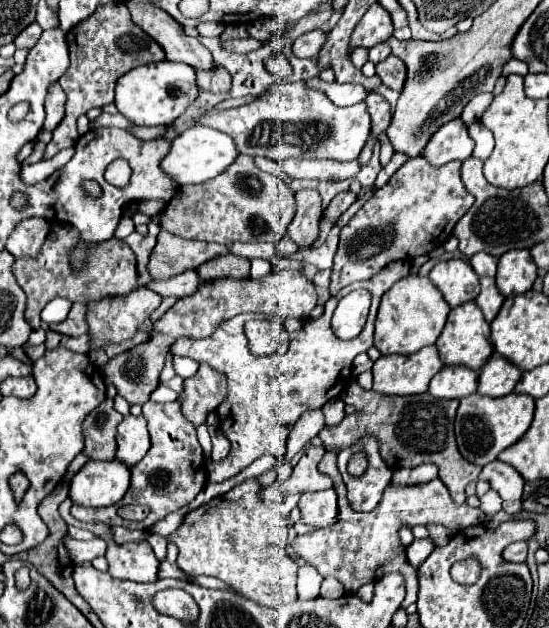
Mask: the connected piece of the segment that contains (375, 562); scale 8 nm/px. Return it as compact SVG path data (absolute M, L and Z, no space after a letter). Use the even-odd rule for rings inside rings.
M325 452L325 456L319 462L319 472L327 474L333 480L333 490L337 492L337 498L339 498L339 522L337 522L337 526L329 526L329 528L321 528L311 534L305 534L305 536L297 536L291 542L295 556L299 556L299 558L307 560L311 566L315 566L321 576L335 576L345 586L345 592L349 592L349 594L355 594L363 584L375 582L377 578L385 576L387 572L395 572L395 570L403 572L405 588L407 588L405 608L409 604L415 604L417 590L419 590L419 578L417 578L417 570L409 564L409 560L403 552L403 544L399 540L399 530L403 526L413 528L417 524L441 524L441 526L447 526L449 530L457 532L467 526L475 526L475 524L483 522L485 514L481 512L481 508L471 508L467 504L455 504L451 500L449 490L445 488L445 484L441 480L431 480L431 482L417 484L417 486L391 484L391 486L387 486L381 502L377 504L377 508L371 514L355 512L347 502L345 484L341 480L341 474L337 474L335 460L337 460L337 456L333 452Z

